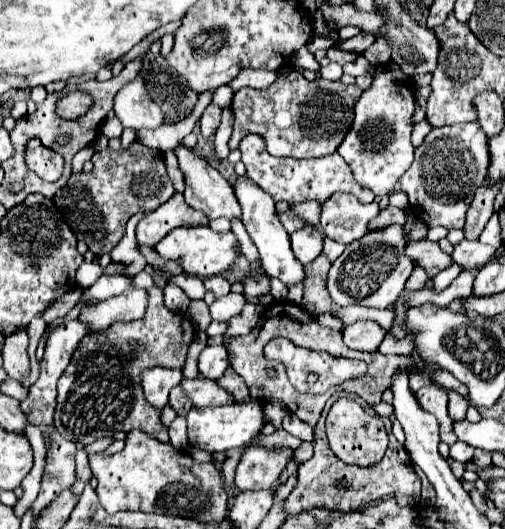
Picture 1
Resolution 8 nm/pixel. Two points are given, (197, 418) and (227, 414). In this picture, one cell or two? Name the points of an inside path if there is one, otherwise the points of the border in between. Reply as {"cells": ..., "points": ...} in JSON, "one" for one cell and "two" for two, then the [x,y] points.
{"cells":"one","points":[[212,418]]}

